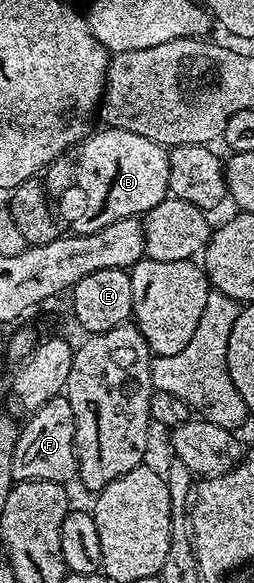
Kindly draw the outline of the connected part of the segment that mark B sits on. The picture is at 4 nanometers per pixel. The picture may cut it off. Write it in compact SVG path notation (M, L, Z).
M113 128L95 129L86 135L77 146L73 147L69 152L61 154L55 162L50 163L44 171L44 185L46 193L56 203L56 213L63 223L70 225L69 229L76 234L91 234L97 230L104 229L108 224L112 224L116 220L124 220L125 218L138 218L145 216L149 210L156 208L156 204L160 204L170 194L170 185L168 184L168 160L170 159L169 149L160 144L156 144L152 140L148 140L148 136L136 136L136 132L128 132L127 130L115 130Z

